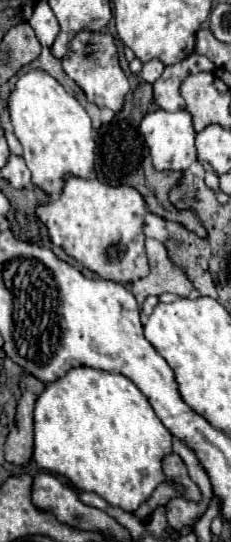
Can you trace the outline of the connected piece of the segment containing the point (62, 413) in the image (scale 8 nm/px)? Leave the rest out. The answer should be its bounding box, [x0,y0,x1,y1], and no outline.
[33,368,171,512]

